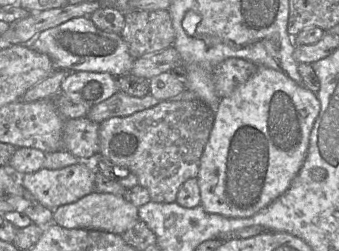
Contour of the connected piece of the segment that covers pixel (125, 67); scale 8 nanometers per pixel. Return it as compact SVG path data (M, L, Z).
M85 16L68 20L58 26L42 31L25 44L16 45L31 46L34 50L48 55L54 64L55 70L105 72L118 77L130 74L135 60L130 55L128 45L120 34L101 31L93 24L89 17Z

